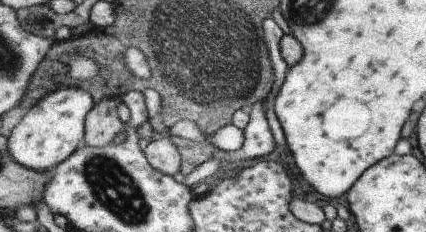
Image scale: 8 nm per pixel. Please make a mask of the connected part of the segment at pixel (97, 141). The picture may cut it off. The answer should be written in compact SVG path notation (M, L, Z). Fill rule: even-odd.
M103 98L99 104L88 114L85 126L85 140L83 145L91 146L91 148L103 148L113 144L115 136L125 132L125 124L121 122L119 114L117 114L117 106L119 106L122 98Z

